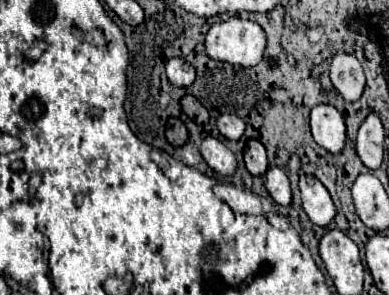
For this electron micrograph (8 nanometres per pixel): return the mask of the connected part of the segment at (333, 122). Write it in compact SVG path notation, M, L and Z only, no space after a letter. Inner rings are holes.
M331 104L311 108L311 134L315 142L331 154L339 154L345 146L345 122Z

